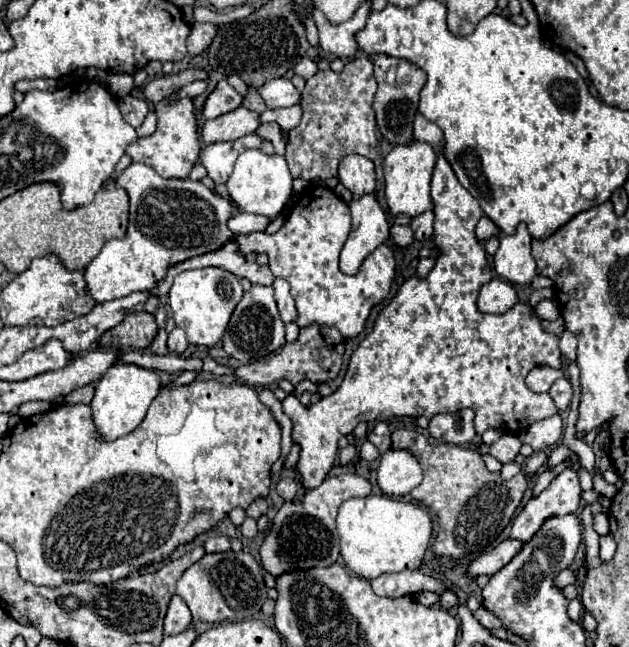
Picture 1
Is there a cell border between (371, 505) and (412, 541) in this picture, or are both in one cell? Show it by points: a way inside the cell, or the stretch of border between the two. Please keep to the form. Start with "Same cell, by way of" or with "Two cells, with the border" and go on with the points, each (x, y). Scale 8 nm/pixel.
Same cell, by way of (388, 528)

